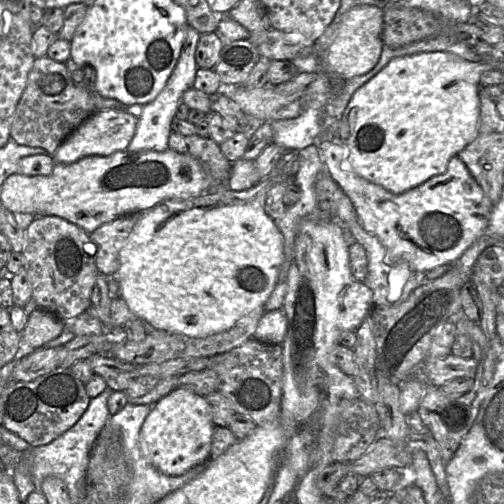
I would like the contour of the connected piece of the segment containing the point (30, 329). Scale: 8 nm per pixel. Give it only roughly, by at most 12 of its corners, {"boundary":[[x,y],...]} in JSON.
{"boundary":[[35,310],[21,333],[17,358],[55,339],[64,321]]}

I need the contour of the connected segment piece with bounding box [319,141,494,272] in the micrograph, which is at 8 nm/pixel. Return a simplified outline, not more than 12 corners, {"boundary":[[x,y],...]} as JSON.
{"boundary":[[340,142],[324,170],[391,262],[455,262],[494,205],[458,155],[394,194],[357,175]]}

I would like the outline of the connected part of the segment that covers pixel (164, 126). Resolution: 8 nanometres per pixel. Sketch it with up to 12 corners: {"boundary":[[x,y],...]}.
{"boundary":[[188,27],[180,56],[154,100],[137,108],[126,150],[168,149],[171,123],[198,69],[201,34]]}

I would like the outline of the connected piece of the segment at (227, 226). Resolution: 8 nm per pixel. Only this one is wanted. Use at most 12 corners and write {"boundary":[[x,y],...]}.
{"boundary":[[298,151],[247,190],[145,212],[120,297],[151,329],[206,337],[273,291],[264,211]]}

